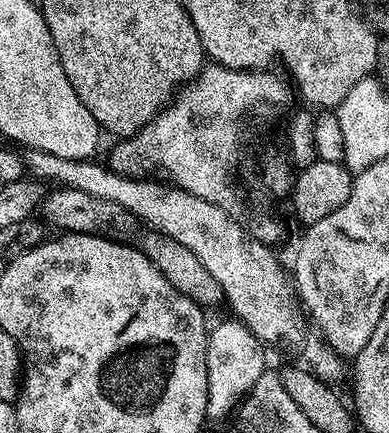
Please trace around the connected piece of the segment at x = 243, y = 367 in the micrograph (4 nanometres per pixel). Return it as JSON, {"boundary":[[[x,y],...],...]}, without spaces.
{"boundary":[[[229,319],[209,330],[206,342],[206,366],[208,367],[208,407],[207,416],[224,417],[249,394],[256,380],[266,371],[265,346],[249,328],[236,319]]]}

